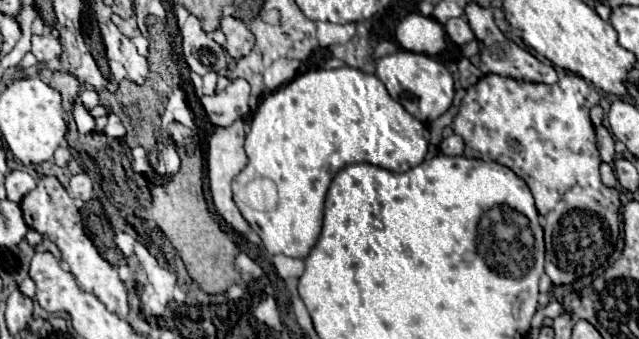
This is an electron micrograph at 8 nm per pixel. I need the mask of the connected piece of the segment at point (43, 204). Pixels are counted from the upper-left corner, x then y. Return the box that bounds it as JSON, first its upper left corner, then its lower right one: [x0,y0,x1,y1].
[22,176,128,318]

